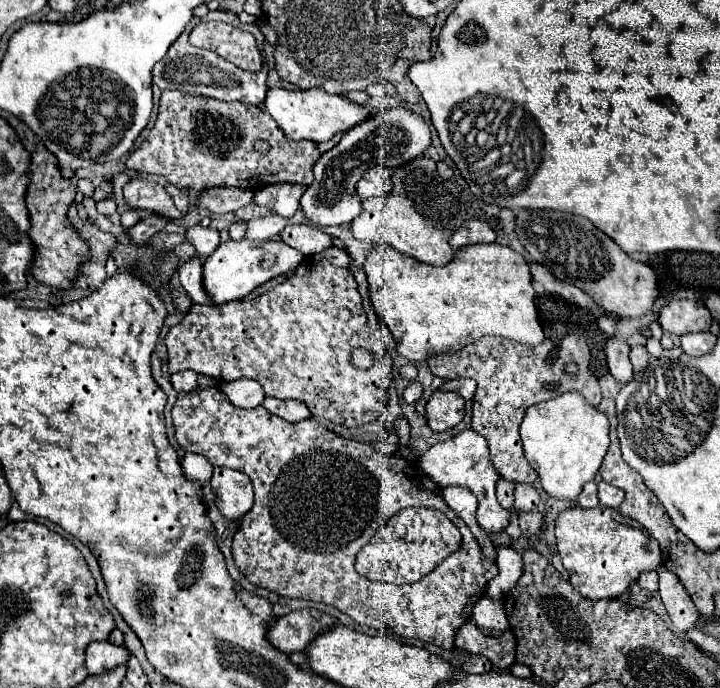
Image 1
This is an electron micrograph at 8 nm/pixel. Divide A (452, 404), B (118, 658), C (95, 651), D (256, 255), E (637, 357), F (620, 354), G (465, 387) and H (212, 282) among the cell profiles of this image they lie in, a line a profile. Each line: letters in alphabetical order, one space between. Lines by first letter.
A
B C
D H
E
F
G

